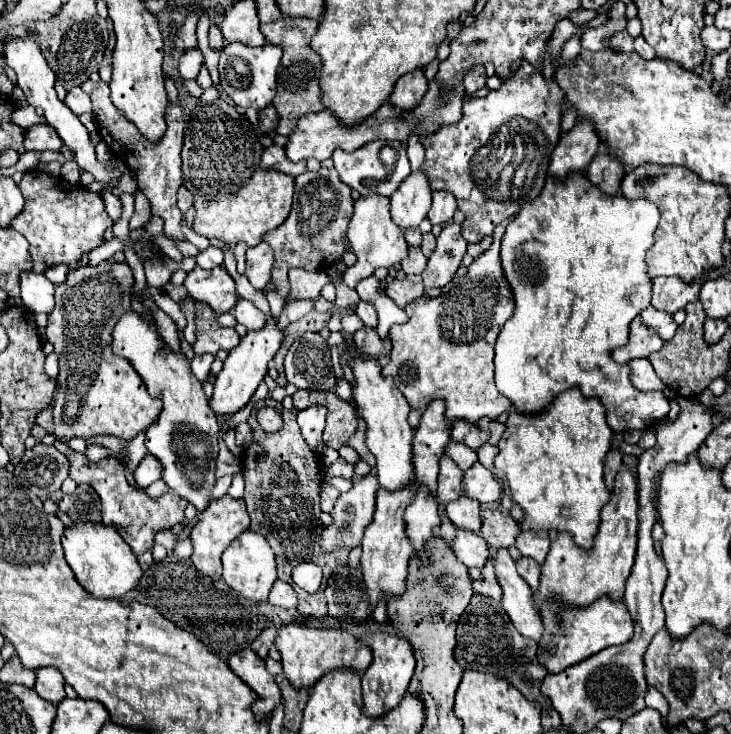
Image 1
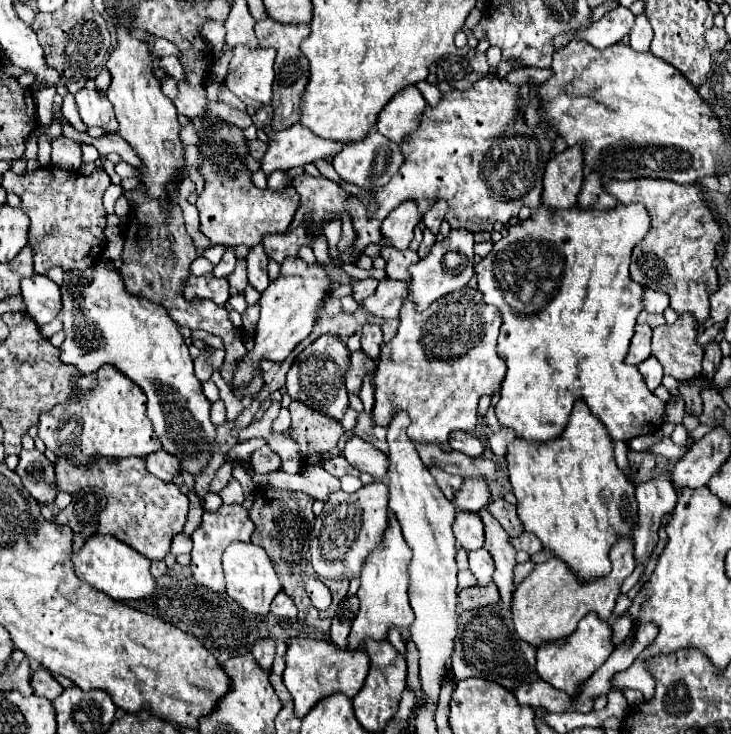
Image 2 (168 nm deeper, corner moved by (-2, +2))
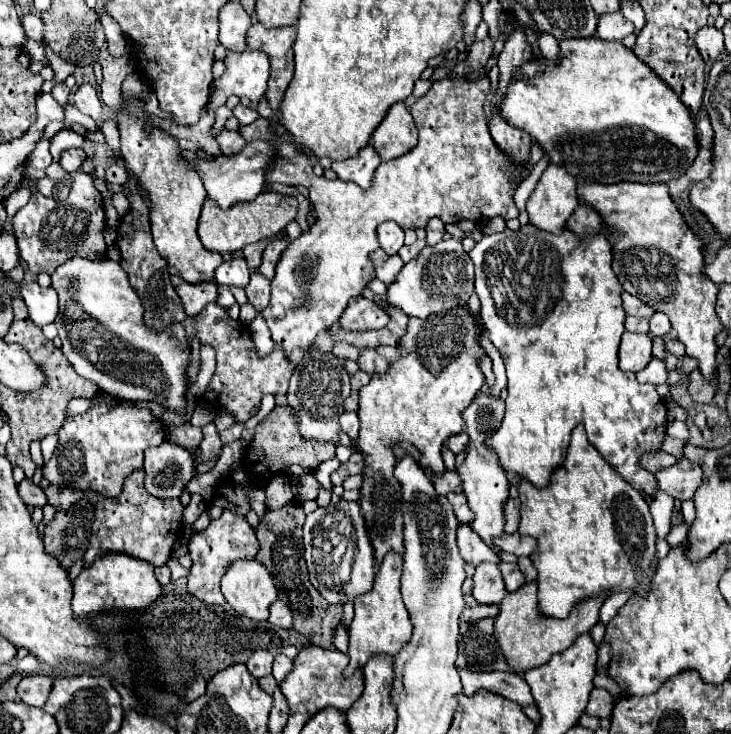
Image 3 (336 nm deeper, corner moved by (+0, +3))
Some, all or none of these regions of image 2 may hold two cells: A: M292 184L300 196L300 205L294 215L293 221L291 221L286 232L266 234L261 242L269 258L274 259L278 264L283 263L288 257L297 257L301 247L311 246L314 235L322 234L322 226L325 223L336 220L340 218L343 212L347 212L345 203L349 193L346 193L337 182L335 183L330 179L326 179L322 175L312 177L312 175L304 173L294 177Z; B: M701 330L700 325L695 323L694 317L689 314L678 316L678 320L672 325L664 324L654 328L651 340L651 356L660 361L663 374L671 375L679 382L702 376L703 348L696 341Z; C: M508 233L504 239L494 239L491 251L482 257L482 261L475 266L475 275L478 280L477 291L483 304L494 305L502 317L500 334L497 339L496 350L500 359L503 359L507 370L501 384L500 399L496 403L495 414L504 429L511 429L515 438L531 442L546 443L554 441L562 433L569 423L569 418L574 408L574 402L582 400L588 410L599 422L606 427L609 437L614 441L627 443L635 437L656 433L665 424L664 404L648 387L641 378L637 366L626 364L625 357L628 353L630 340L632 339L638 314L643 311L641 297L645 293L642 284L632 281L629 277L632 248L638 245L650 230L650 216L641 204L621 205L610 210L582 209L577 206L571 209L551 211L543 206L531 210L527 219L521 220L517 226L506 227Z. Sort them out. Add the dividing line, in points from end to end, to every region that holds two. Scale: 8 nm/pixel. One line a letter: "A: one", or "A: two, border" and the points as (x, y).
A: one
B: one
C: one

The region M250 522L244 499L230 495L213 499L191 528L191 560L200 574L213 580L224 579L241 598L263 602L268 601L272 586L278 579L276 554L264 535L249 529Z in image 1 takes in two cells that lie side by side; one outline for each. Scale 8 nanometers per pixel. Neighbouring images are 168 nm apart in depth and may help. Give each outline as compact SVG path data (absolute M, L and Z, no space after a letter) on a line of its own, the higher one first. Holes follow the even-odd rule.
M230 495L213 499L209 502L208 508L204 513L198 515L197 522L191 528L191 538L193 543L192 563L200 574L204 574L213 580L221 579L223 565L221 556L223 551L244 531L249 529L251 519L247 513L246 502L244 499L235 499Z
M247 529L223 551L221 563L223 565L221 579L224 579L237 595L250 599L252 602L268 601L269 593L278 576L276 554L264 535L256 534L255 531Z

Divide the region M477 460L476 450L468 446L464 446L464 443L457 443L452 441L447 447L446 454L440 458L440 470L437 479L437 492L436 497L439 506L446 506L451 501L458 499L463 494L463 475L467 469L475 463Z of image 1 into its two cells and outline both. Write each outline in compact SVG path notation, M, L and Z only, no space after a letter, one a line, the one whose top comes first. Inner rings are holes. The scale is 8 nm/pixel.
M457 441L450 442L446 450L446 455L452 458L463 472L467 471L467 469L477 460L476 450L464 446L464 443L457 443Z
M448 455L440 458L436 497L439 506L446 506L463 494L464 472Z

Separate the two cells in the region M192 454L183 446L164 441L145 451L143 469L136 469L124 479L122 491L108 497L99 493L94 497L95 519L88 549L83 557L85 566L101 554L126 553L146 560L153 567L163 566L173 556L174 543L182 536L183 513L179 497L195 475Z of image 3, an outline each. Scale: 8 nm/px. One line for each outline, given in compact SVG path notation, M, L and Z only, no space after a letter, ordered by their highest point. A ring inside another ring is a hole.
M168 439L160 446L148 448L143 464L146 473L144 480L146 491L162 499L179 498L185 492L188 482L193 479L195 466L192 454L183 446L173 444Z
M136 469L124 479L122 491L108 497L99 493L94 497L95 519L88 549L83 557L85 566L92 564L101 554L126 553L146 560L153 567L163 566L173 556L174 543L182 536L183 513L179 498L162 499L146 491L144 469Z

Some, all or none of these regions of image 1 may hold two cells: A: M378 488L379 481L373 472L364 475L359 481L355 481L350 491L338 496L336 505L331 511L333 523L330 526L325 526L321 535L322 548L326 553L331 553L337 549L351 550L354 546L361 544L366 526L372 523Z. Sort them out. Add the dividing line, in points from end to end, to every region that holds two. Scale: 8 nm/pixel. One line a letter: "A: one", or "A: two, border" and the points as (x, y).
A: one

